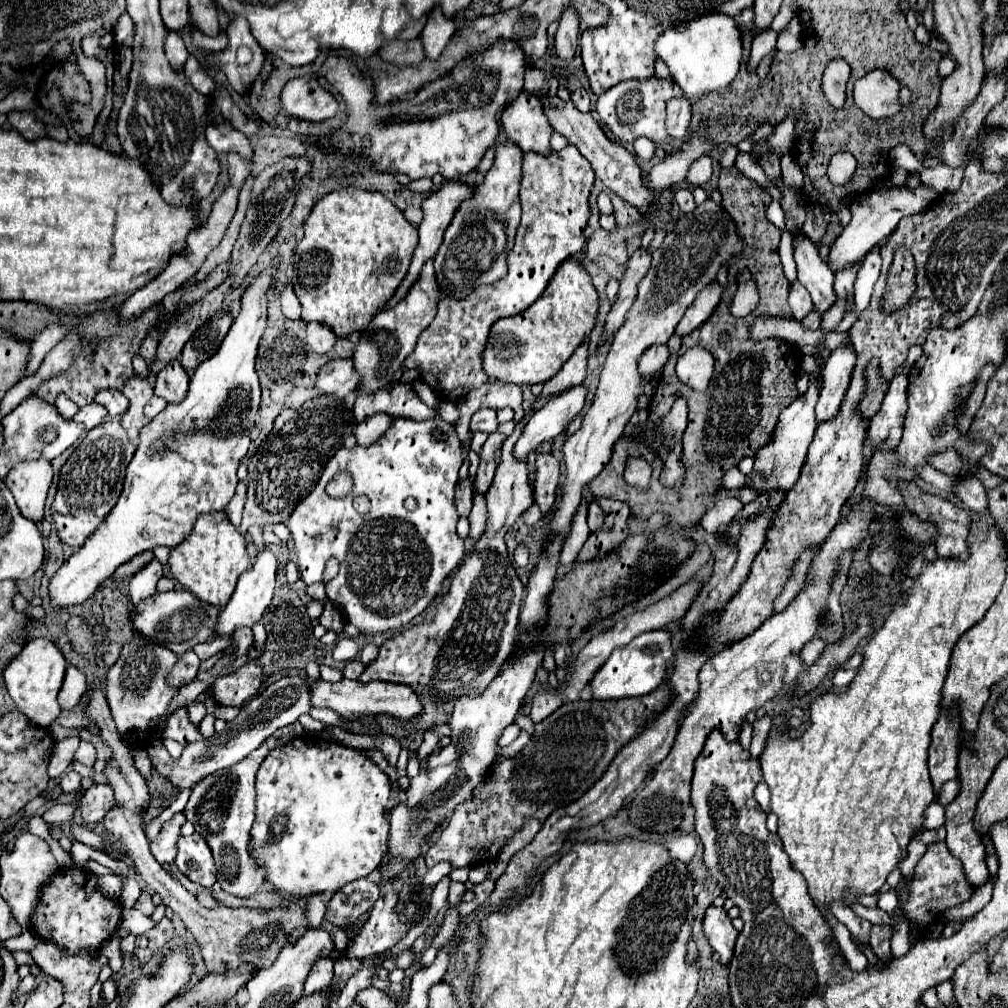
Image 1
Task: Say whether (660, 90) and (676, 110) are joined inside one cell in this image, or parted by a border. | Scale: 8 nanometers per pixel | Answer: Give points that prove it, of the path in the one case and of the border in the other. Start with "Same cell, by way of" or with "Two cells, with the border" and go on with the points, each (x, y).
Two cells, with the border (670, 139), (668, 131), (666, 130), (666, 106), (667, 103), (671, 99), (673, 99), (673, 97), (676, 97), (679, 93)

